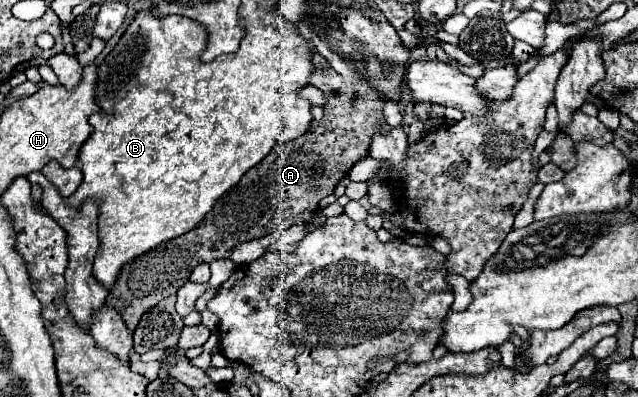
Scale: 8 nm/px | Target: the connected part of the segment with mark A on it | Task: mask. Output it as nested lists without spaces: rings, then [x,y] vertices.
[[[314,61],[314,65],[316,71],[312,83],[328,95],[320,123],[312,121],[308,133],[290,143],[276,145],[266,159],[252,167],[238,185],[216,201],[212,211],[208,211],[202,223],[192,231],[122,265],[120,275],[106,297],[106,305],[122,315],[130,331],[136,329],[140,317],[150,307],[168,295],[174,295],[190,279],[190,271],[196,265],[230,257],[232,249],[240,243],[306,223],[318,209],[320,199],[330,195],[338,181],[368,155],[372,137],[376,133],[390,133],[390,125],[386,125],[382,113],[384,101],[366,79],[356,79],[352,85],[346,85],[328,61]]]

